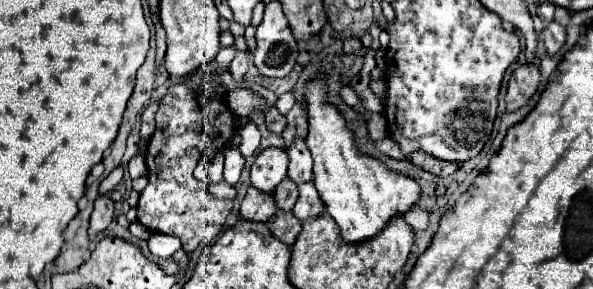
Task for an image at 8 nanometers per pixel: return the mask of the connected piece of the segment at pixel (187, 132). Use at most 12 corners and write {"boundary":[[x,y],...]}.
{"boundary":[[226,88],[156,112],[148,186],[138,220],[180,238],[184,252],[211,243],[233,201],[194,177],[206,154],[238,132]]}

